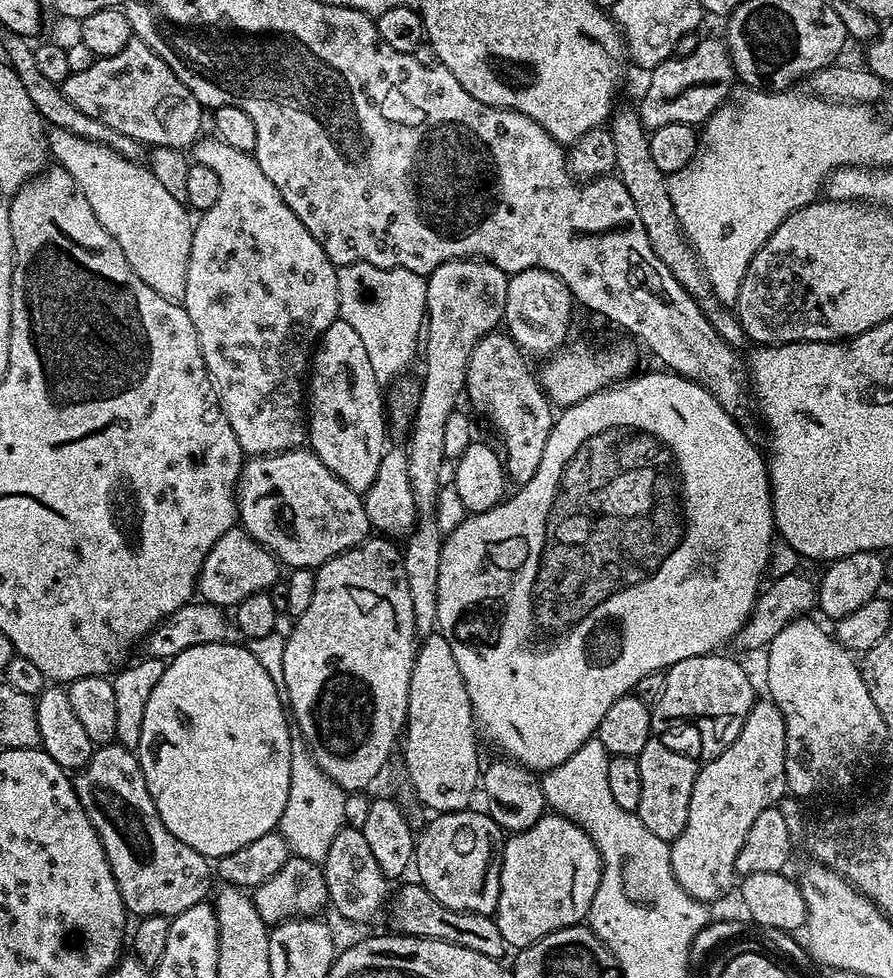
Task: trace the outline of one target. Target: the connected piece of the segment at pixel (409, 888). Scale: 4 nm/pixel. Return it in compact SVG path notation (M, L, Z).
M419 882L404 884L395 889L390 900L392 920L396 923L395 931L405 936L430 938L450 942L454 946L466 946L466 950L478 950L478 954L486 954L486 958L500 960L506 945L502 938L502 930L498 930L495 919L486 914L474 914L466 910L450 910L450 906L442 906L434 894L430 894Z

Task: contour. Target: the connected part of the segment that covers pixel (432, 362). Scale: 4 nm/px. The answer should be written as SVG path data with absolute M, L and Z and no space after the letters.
M469 258L467 260L451 260L446 262L442 266L438 266L432 273L427 276L428 289L426 290L426 306L428 307L426 313L426 327L422 333L422 360L424 356L424 385L419 385L419 398L415 407L415 416L412 419L410 427L410 435L412 438L406 443L406 451L409 458L409 476L410 486L413 488L414 506L416 507L417 519L415 527L412 529L410 535L407 537L406 542L408 545L403 545L402 555L404 558L404 569L406 570L406 582L410 582L410 602L414 605L414 618L416 619L416 634L417 637L423 638L429 636L430 633L436 628L436 619L438 618L438 562L440 561L440 551L444 545L442 539L442 531L440 532L440 524L436 520L431 520L430 517L436 512L436 495L440 492L440 475L444 472L446 467L446 461L444 459L444 451L442 450L444 432L446 430L446 422L450 418L450 414L454 414L458 411L458 405L456 404L465 395L464 383L466 382L466 370L470 366L470 354L474 354L474 346L478 346L478 342L486 334L497 331L503 325L504 311L506 310L506 290L509 279L509 273L503 272L498 266L494 266L488 260L482 260L479 258Z

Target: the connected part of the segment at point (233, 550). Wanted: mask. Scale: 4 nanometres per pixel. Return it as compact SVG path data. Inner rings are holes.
M243 530L222 534L218 542L206 554L206 562L200 571L198 596L205 604L216 604L225 610L235 609L242 598L250 598L255 592L268 592L282 576L281 565L273 553L267 552L257 540L251 540Z

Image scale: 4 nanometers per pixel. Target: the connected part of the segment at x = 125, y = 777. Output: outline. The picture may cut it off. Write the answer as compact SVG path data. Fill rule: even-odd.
M115 742L99 745L84 768L75 773L74 783L78 802L82 802L82 810L86 810L90 826L94 826L102 842L102 850L110 862L114 882L118 882L124 907L133 917L171 918L182 914L182 910L190 910L190 906L198 906L209 899L214 888L214 868L209 857L198 854L198 850L186 846L186 842L174 838L174 834L166 830L166 822L162 822L154 806L154 798L150 798L150 790L146 790L146 778L142 774L140 757L133 749L123 748Z

